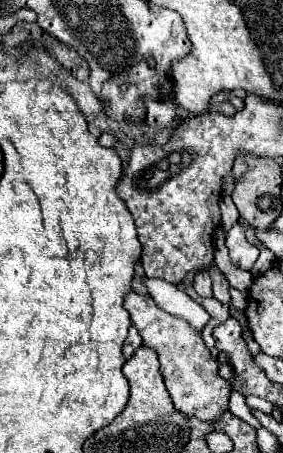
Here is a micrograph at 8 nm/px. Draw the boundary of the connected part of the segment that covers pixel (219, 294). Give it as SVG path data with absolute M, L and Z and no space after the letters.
M212 263L208 267L210 277L212 277L212 289L214 289L214 297L220 303L230 303L230 293L228 293L228 279L218 271L218 267Z

